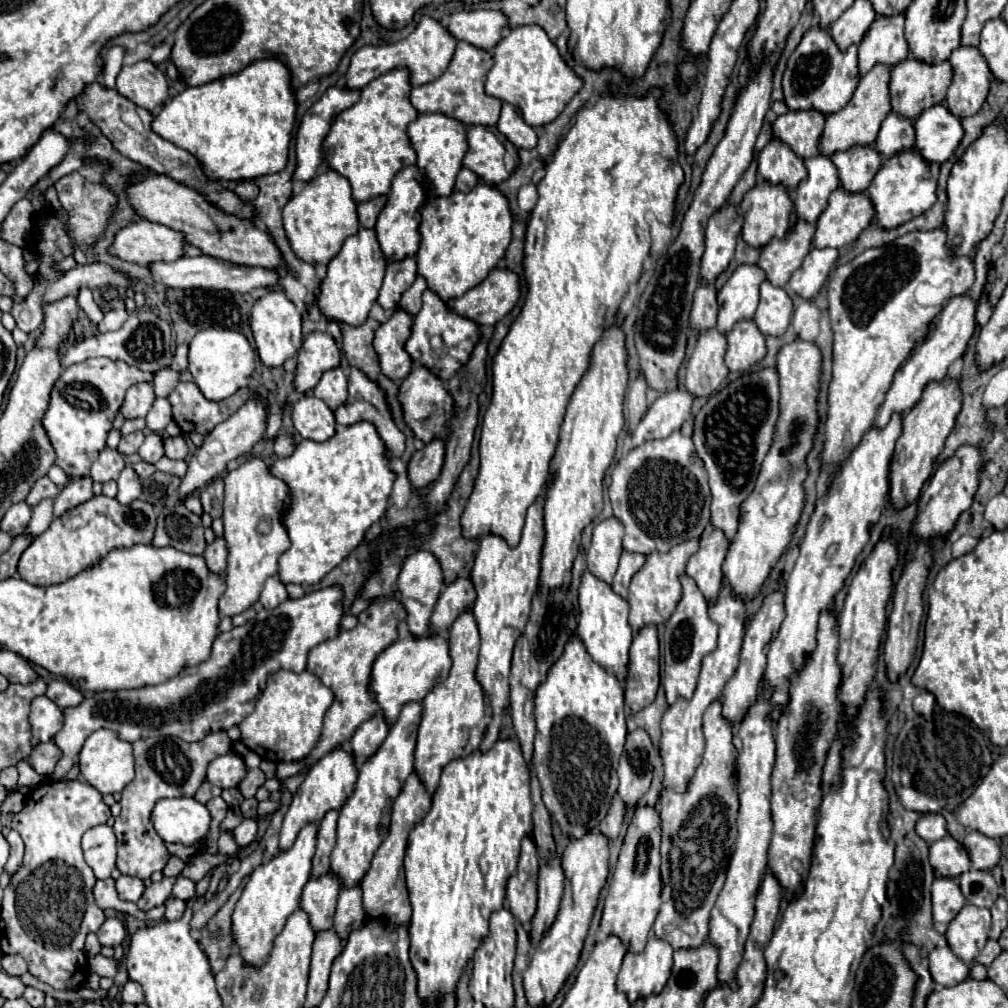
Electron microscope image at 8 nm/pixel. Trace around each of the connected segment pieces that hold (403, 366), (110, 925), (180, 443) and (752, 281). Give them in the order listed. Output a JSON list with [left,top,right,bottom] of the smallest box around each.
[[374,308,412,384],[98,918,126,948],[164,434,188,460],[718,264,766,332]]

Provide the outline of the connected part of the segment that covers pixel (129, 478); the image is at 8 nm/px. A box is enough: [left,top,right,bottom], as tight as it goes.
[116,466,142,506]

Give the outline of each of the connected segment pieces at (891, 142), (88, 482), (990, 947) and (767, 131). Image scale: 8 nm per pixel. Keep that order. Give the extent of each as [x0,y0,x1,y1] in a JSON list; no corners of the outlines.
[[874,112,914,158],[54,476,94,516],[976,940,1002,966],[756,120,772,152]]

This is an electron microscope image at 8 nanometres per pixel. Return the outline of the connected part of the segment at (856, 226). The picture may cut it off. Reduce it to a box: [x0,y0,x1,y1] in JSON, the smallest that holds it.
[816,186,874,248]

